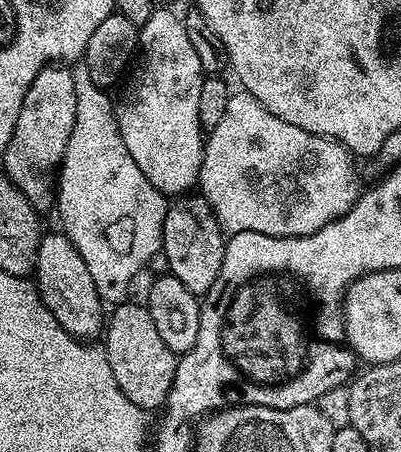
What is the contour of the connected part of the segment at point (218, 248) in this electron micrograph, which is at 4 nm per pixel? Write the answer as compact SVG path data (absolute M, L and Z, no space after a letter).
M185 194L167 205L162 256L168 259L167 271L200 298L214 286L222 270L226 233L212 212L209 197L196 195Z

